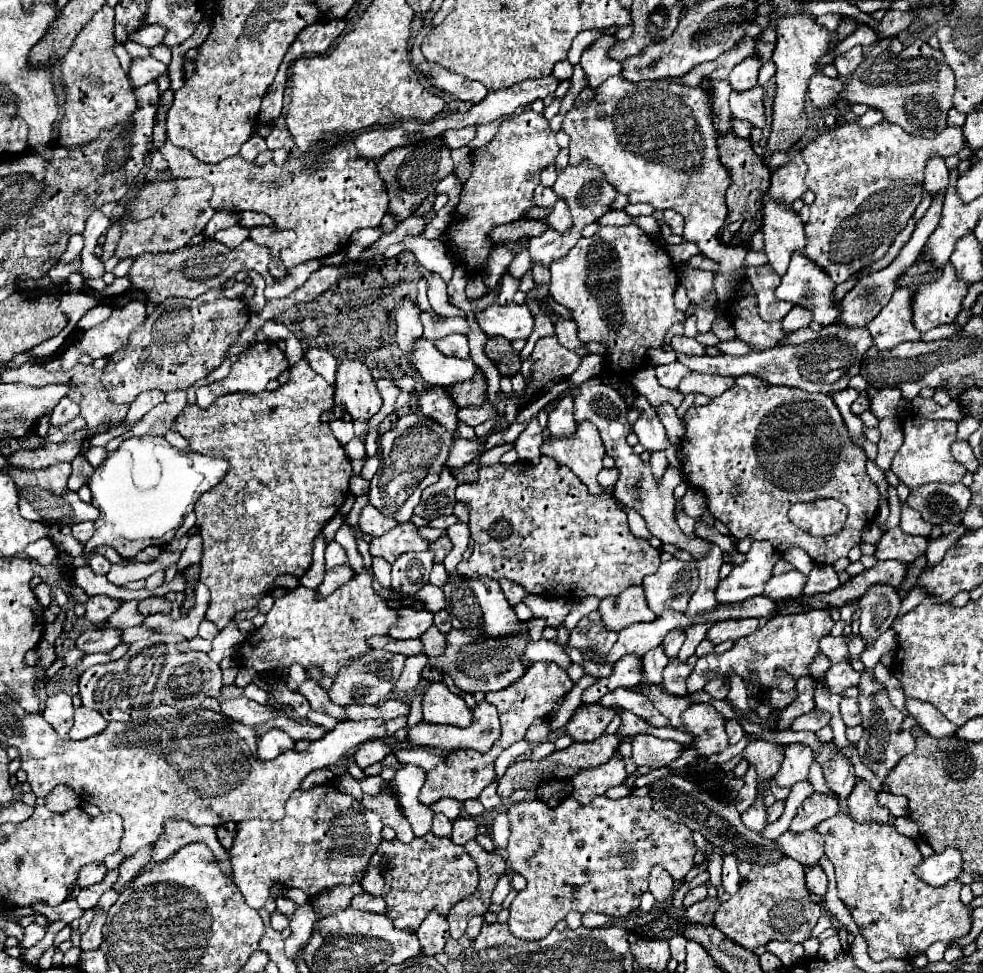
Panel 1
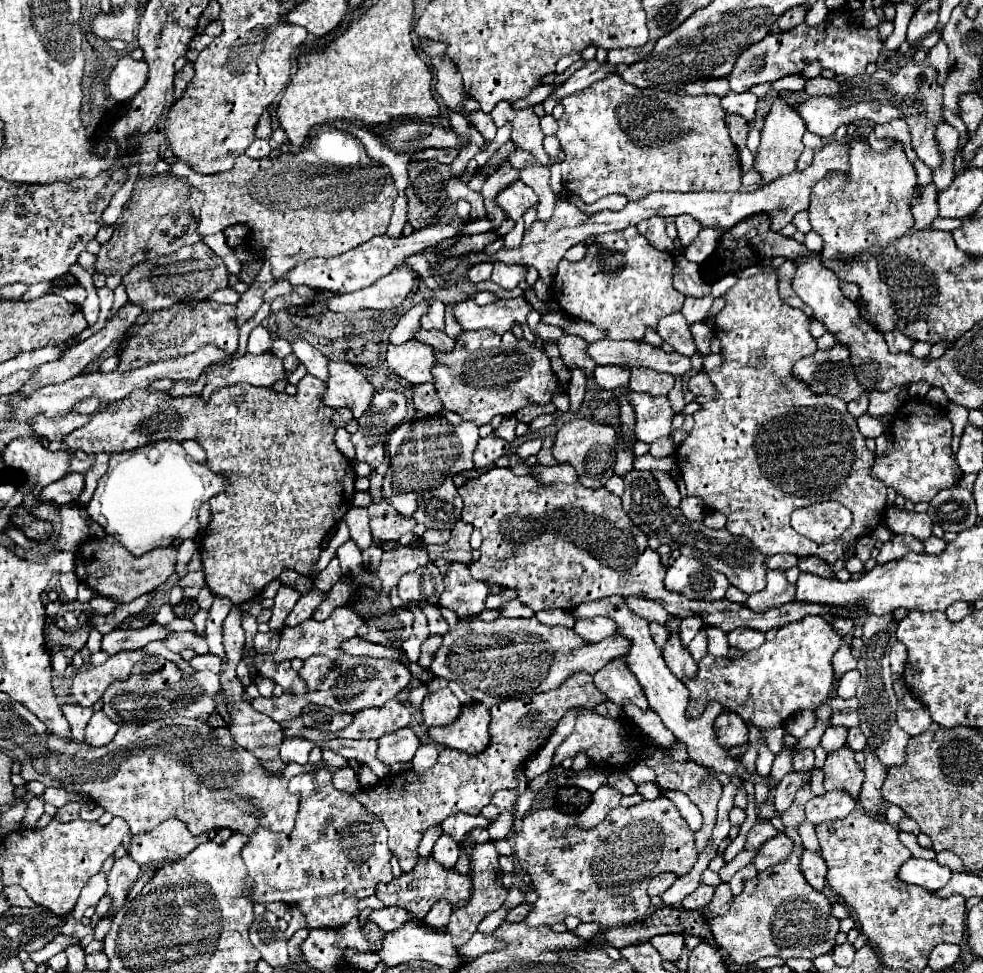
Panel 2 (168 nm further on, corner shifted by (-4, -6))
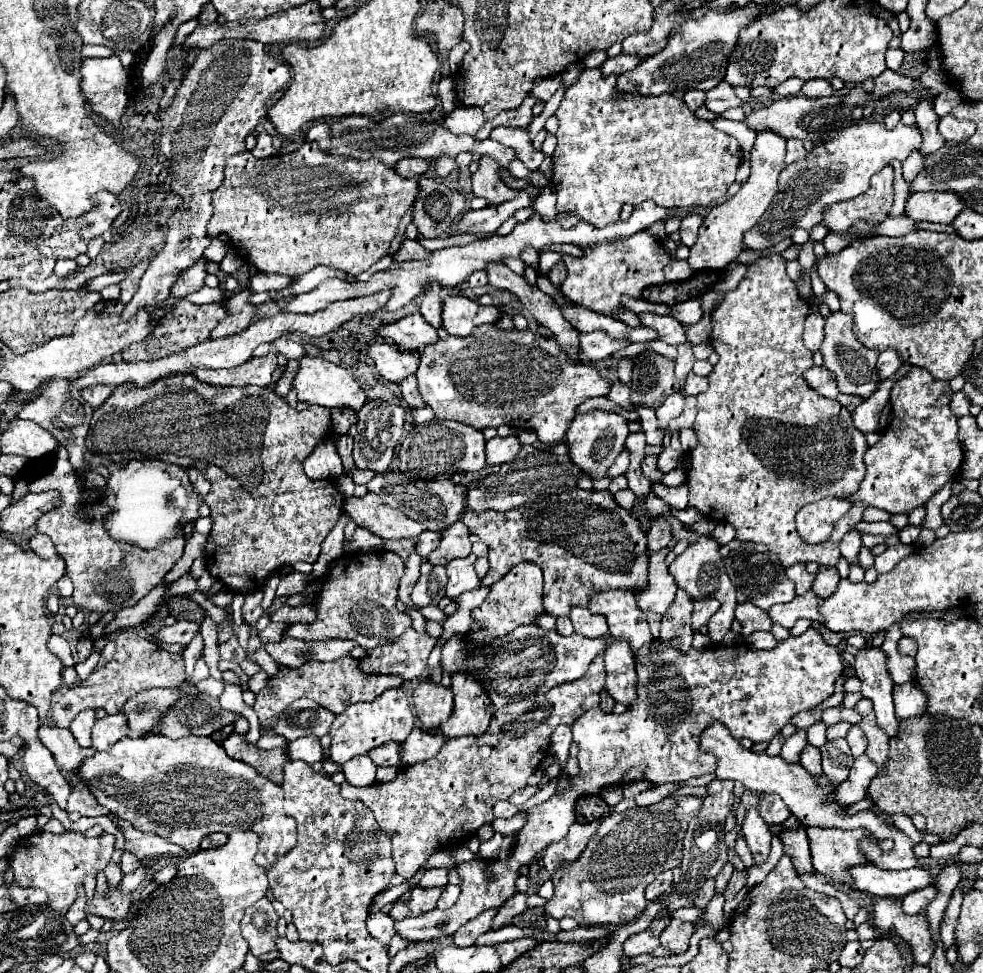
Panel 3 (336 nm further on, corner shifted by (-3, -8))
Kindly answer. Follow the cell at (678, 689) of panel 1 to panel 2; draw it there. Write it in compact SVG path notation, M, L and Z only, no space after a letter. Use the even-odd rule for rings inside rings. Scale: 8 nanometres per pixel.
M669 616L667 624L665 624L665 628L667 628L667 632L669 632L669 640L667 640L667 644L663 646L663 658L665 658L667 666L671 668L671 672L675 672L675 676L677 676L679 680L683 680L683 678L695 676L697 664L695 664L693 656L689 654L689 650L681 644L679 624L681 624L681 618Z

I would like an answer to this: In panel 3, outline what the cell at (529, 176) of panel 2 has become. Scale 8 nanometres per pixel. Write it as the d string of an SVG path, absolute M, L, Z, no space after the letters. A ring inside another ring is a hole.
M392 114L384 120L364 118L364 116L346 116L342 120L330 122L334 144L332 154L352 156L352 158L372 158L378 156L386 166L394 166L396 162L404 158L440 158L440 154L450 154L450 158L456 158L460 152L470 152L476 156L490 156L494 158L502 168L508 168L512 160L516 158L516 152L512 148L506 148L494 140L476 140L474 136L456 136L452 134L442 120L426 120L424 116L414 114Z

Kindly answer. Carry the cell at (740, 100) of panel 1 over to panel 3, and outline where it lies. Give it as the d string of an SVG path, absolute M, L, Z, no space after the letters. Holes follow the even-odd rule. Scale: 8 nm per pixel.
M722 82L714 90L706 92L706 108L712 110L714 114L722 114L738 106L742 106L742 100L736 96L734 88L728 82Z

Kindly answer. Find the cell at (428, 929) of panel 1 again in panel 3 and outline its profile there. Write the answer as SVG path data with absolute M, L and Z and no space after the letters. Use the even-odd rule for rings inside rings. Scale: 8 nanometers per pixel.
M448 884L448 886L444 888L440 900L438 900L438 908L444 910L444 908L454 906L454 902L458 900L458 896L460 896L460 886L452 886L452 884Z

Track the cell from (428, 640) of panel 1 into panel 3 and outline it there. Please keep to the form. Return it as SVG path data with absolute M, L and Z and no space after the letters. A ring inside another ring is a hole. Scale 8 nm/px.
M410 628L394 642L368 650L368 656L360 660L360 668L364 672L400 674L404 680L420 678L426 670L428 654L436 642L436 638Z

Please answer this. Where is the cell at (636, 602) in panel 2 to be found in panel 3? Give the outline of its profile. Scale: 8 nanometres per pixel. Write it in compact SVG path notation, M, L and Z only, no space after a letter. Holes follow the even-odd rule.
M662 548L660 552L650 554L650 572L648 572L648 588L644 592L636 594L638 608L642 612L656 612L666 614L668 606L674 600L676 594L676 582L672 574L668 572L666 557L668 548Z

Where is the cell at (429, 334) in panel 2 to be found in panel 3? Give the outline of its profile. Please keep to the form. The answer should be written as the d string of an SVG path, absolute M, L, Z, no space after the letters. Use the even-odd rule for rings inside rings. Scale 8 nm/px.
M418 312L408 314L394 324L382 326L382 330L378 330L378 334L384 338L392 338L398 346L416 348L416 350L422 350L424 346L440 340L436 328L426 324L422 314L418 314Z

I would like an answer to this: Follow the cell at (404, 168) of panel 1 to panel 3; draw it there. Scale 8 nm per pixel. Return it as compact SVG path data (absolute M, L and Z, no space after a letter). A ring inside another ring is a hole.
M422 176L418 182L420 182L418 184L418 198L414 200L414 206L412 206L412 222L416 224L418 234L424 236L424 238L444 238L444 236L448 236L452 226L458 222L458 216L464 212L466 200L462 198L462 192L450 188L444 180L438 182L438 180Z

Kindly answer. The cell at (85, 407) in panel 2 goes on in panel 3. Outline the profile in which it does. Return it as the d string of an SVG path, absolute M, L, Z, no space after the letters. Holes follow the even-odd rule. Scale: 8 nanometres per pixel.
M90 386L86 390L82 390L82 398L96 410L108 396L112 394L110 386Z

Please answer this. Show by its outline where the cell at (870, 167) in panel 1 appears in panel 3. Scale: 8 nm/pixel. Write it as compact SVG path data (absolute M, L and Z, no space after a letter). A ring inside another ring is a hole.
M884 166L878 174L874 174L874 178L870 180L870 188L864 194L828 206L822 212L820 224L834 234L848 234L848 230L858 220L866 220L872 226L884 222L894 202L892 180L894 180L894 168Z

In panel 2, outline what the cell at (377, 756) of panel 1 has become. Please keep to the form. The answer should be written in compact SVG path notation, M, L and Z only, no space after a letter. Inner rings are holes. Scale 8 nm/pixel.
M403 728L395 734L379 738L379 758L389 766L395 762L411 762L419 746L421 740L417 734L411 728Z

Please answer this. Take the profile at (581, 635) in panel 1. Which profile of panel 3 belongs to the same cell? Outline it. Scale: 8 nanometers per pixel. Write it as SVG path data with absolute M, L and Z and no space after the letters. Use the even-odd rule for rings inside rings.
M574 608L570 612L570 620L574 624L574 632L586 638L600 638L606 636L606 618L602 614L592 614L588 608Z

